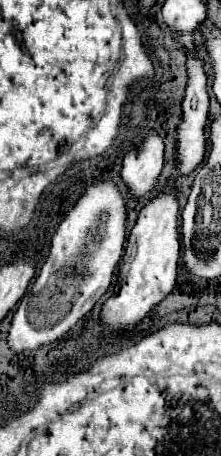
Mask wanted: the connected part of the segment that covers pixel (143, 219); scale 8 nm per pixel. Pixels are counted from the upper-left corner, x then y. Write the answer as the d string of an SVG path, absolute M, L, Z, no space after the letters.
M168 180L160 194L156 194L152 200L148 200L136 220L136 226L130 230L126 250L120 262L120 274L114 288L114 294L104 302L102 308L102 320L108 324L110 330L134 330L138 322L168 294L172 292L176 284L176 268L178 268L178 256L180 256L180 232L178 232L178 186L176 180Z

